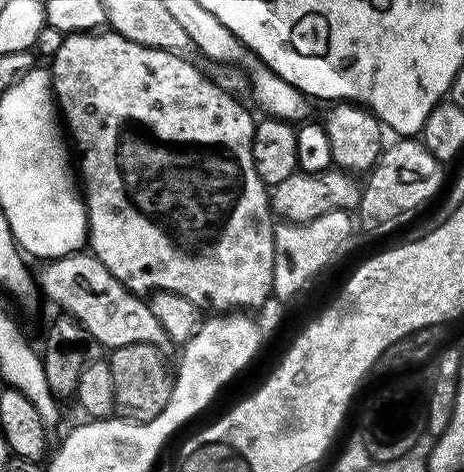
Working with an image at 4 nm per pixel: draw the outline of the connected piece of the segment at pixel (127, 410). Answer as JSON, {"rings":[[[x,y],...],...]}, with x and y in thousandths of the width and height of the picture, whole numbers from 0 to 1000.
{"rings":[[[289,722],[252,731],[239,742],[241,756],[231,758],[241,797],[246,845],[241,856],[248,873],[269,892],[319,896],[332,888],[360,858],[366,845],[373,792],[353,775],[347,742],[332,731]]]}

